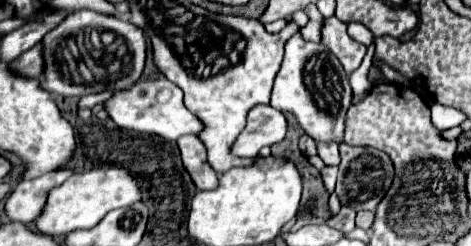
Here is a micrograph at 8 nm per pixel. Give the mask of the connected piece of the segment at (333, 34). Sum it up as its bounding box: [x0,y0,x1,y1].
[322,17,366,78]

